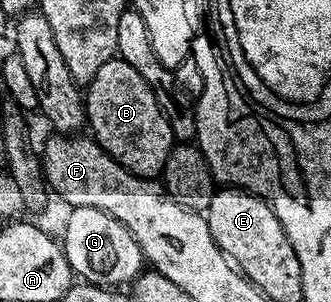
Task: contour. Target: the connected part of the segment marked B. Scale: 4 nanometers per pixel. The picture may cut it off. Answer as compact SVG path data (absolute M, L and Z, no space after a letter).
M118 59L105 62L86 86L85 121L89 129L91 125L89 133L95 142L117 164L138 177L158 178L165 167L165 159L169 159L176 144L149 83L145 83L129 63Z

